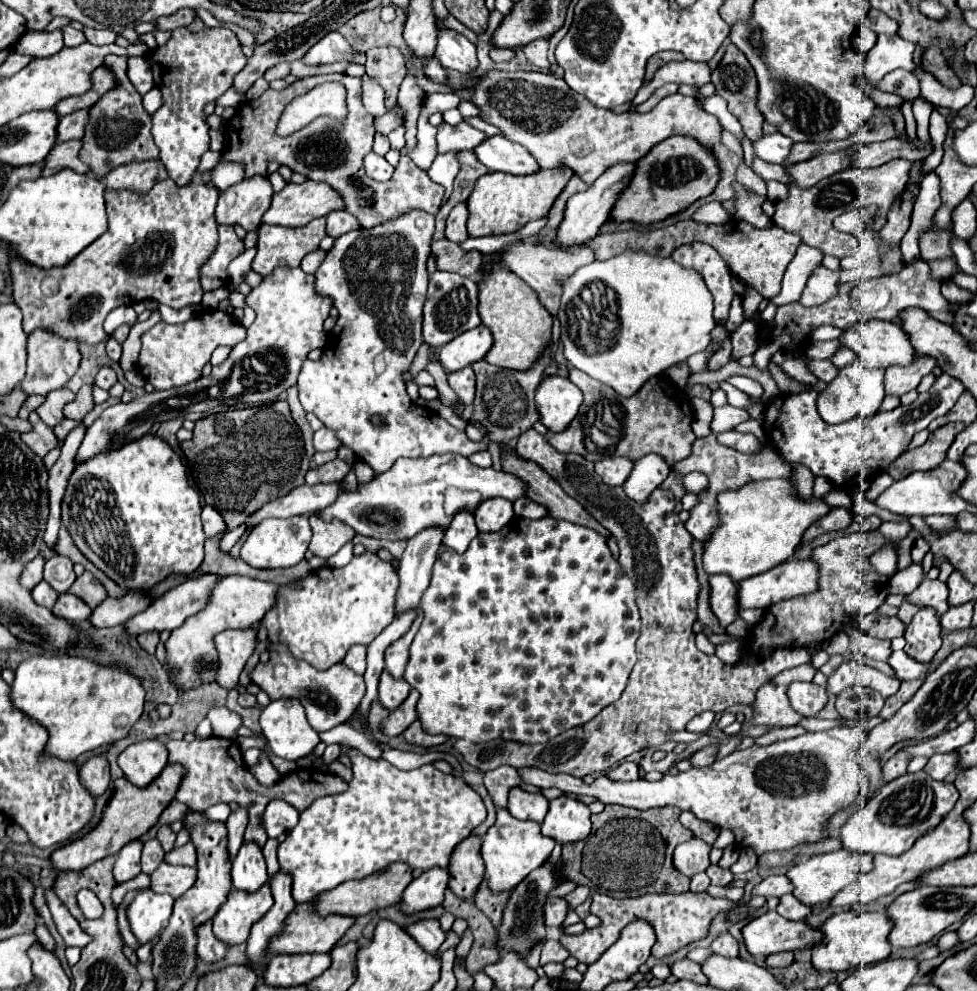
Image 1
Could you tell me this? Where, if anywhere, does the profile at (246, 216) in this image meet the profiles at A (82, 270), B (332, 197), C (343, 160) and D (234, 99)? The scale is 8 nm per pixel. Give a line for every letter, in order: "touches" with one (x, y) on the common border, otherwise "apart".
A: touches (215, 209)
B: touches (268, 208)
C: touches (256, 176)
D: apart

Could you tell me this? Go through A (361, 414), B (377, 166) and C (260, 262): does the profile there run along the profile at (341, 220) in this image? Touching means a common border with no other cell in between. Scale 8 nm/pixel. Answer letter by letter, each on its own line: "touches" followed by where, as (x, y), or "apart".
A: touches (349, 231)
B: apart
C: touches (325, 225)

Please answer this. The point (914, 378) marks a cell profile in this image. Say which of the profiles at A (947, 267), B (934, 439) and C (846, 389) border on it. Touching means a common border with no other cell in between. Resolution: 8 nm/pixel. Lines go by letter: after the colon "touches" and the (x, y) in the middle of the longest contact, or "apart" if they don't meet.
A: apart
B: apart
C: touches (883, 384)

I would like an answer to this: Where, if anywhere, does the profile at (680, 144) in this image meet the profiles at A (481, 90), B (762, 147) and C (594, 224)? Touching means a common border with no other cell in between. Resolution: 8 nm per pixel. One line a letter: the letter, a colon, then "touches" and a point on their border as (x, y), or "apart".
A: touches (675, 135)
B: apart
C: touches (624, 190)

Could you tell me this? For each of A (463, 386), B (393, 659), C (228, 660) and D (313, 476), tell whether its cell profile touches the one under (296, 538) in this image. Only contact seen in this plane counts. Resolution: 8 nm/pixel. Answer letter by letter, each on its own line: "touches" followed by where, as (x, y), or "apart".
A: apart
B: apart
C: apart
D: apart

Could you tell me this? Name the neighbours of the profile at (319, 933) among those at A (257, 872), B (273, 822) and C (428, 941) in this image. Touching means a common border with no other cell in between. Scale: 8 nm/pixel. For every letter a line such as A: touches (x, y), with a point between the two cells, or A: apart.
A: apart
B: apart
C: apart

